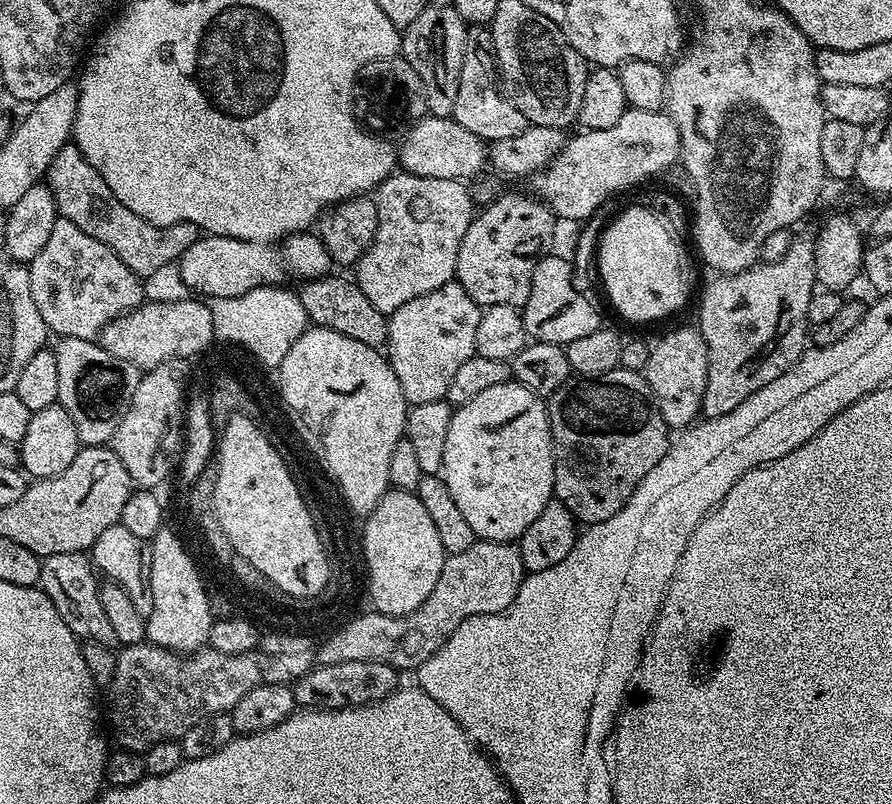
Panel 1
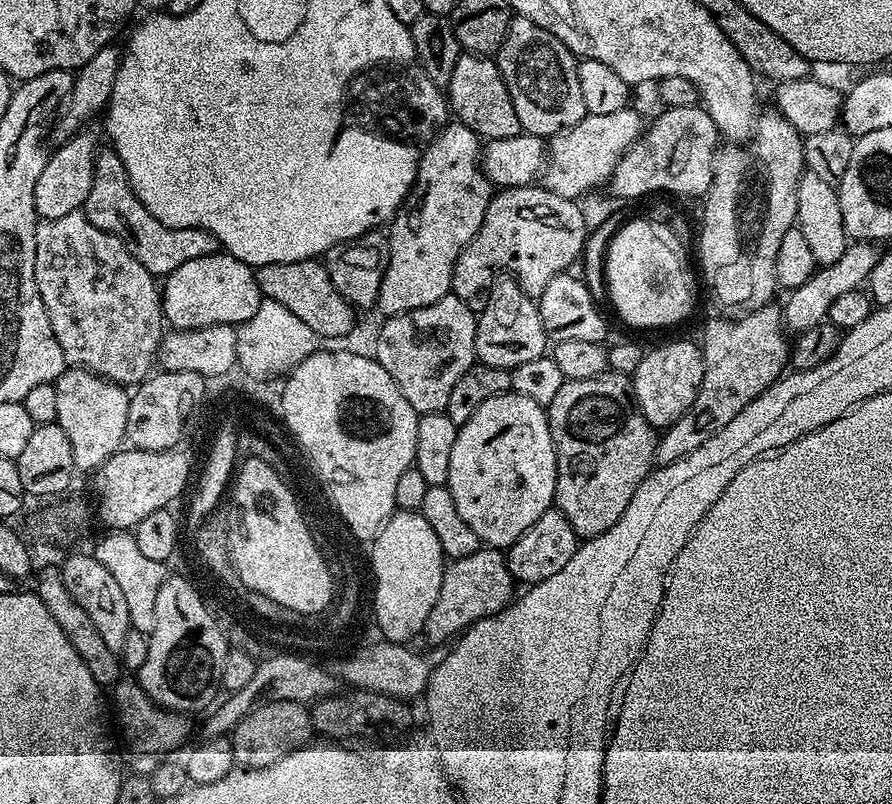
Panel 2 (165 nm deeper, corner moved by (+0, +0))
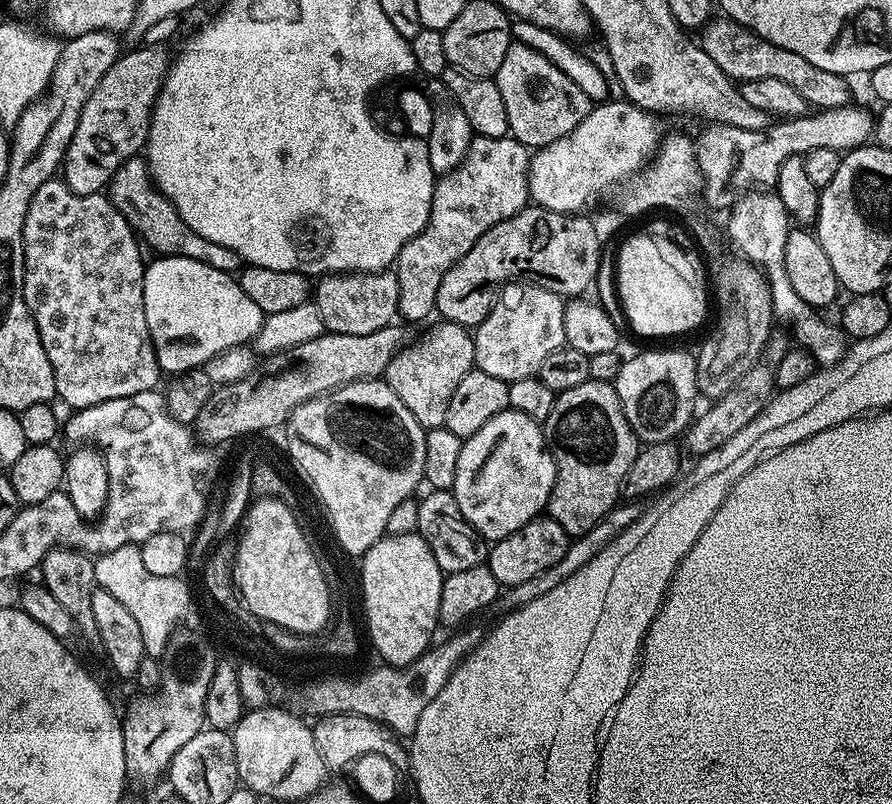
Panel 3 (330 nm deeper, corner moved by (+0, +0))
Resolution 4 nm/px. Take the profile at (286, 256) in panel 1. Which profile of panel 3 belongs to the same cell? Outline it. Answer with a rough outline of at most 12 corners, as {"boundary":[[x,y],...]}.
{"boundary":[[185,256],[144,269],[161,373],[248,344],[266,313],[231,272]]}

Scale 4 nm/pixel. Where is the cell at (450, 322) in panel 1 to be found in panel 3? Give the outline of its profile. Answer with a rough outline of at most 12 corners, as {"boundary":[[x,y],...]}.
{"boundary":[[439,322],[382,377],[423,428],[442,428],[475,365],[473,333]]}

